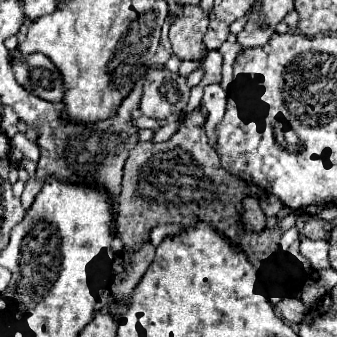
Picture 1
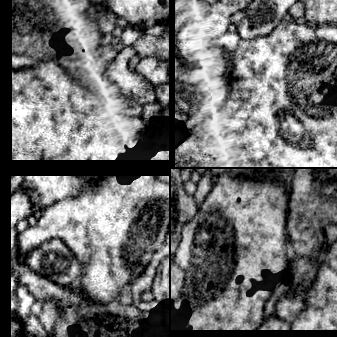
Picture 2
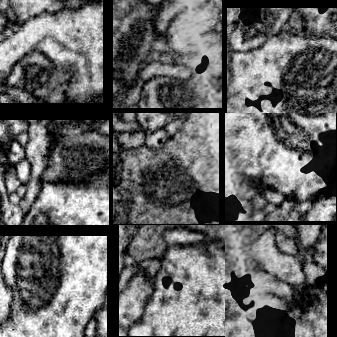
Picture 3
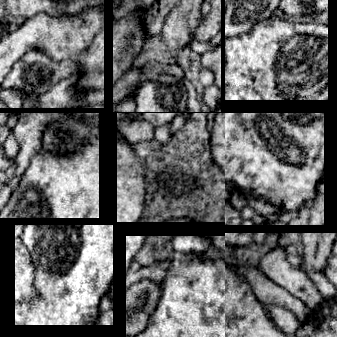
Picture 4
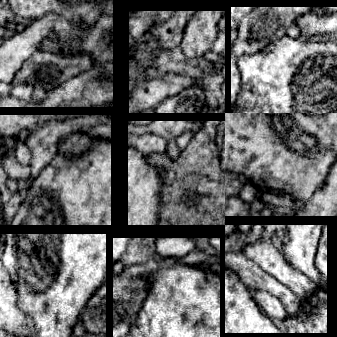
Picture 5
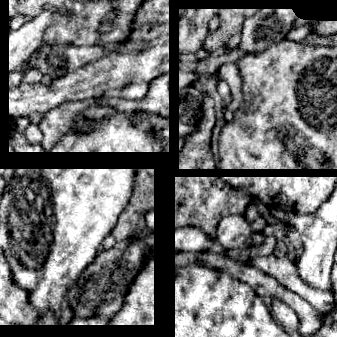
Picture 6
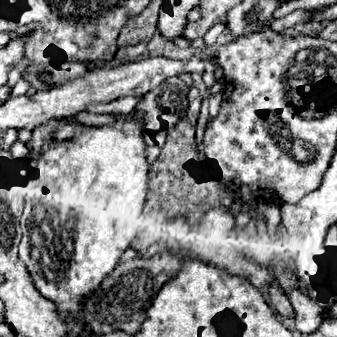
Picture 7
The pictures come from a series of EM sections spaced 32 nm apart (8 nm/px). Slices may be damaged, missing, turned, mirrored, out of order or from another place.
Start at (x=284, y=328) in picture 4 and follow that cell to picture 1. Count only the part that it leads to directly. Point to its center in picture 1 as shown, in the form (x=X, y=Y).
(x=293, y=310)

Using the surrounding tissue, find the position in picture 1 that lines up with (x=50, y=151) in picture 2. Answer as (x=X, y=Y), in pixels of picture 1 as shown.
(x=205, y=320)

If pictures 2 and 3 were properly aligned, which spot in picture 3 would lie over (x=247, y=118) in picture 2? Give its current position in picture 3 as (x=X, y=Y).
(x=238, y=117)

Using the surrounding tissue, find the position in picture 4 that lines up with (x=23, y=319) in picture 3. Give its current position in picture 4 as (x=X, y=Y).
(x=42, y=289)

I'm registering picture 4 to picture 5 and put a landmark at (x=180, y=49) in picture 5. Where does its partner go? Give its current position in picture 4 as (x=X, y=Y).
(x=160, y=38)

